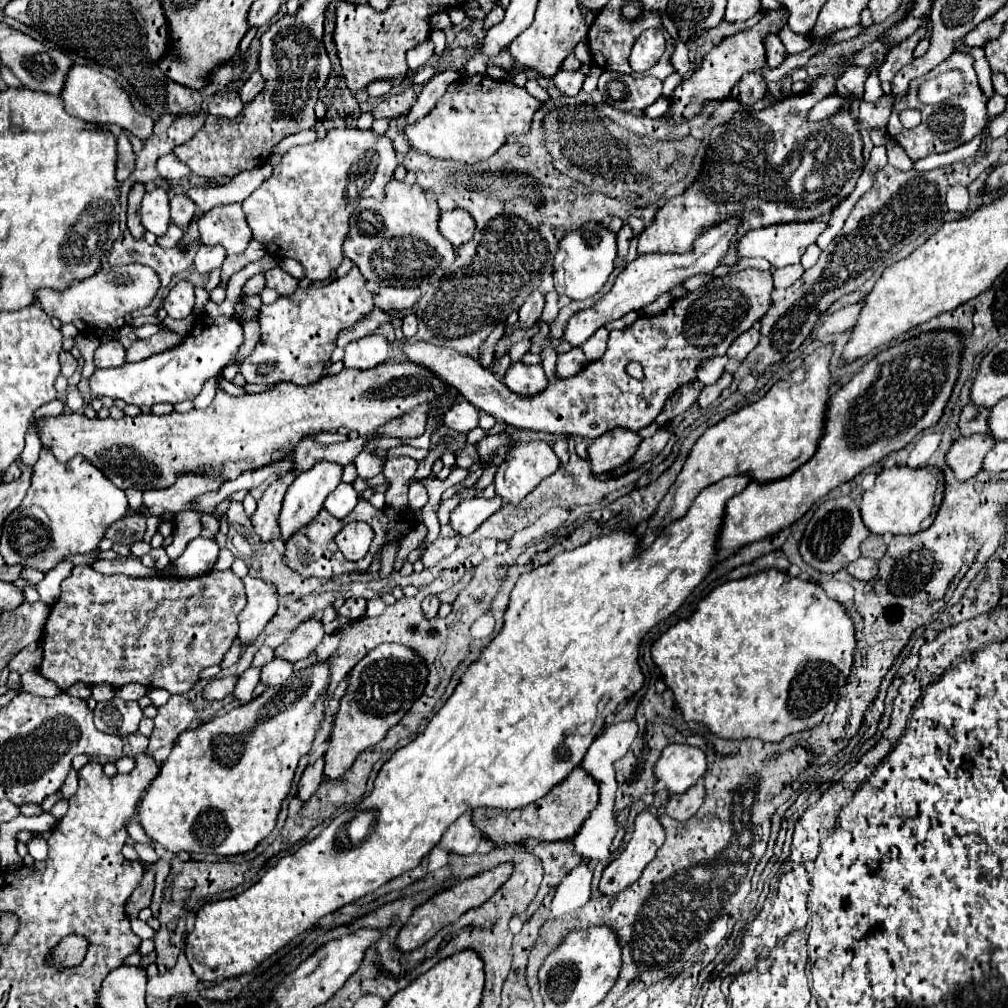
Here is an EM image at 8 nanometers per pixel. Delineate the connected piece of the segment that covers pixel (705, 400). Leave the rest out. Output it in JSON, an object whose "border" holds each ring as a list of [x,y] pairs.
{"border":[[[723,373],[719,381],[715,381],[713,385],[707,385],[707,387],[701,389],[701,393],[699,393],[699,397],[697,397],[695,403],[697,403],[701,409],[707,407],[707,405],[711,405],[729,383],[731,383],[731,373]]]}

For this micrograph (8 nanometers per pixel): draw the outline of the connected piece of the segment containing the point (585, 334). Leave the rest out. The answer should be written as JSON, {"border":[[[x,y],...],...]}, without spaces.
{"border":[[[729,217],[725,221],[721,221],[719,225],[707,229],[701,237],[697,237],[697,241],[693,243],[691,253],[679,253],[679,255],[639,255],[635,261],[631,261],[615,279],[613,289],[601,299],[597,301],[593,307],[583,309],[579,313],[575,313],[569,323],[567,323],[567,331],[565,331],[565,341],[569,341],[573,347],[581,347],[599,327],[603,327],[605,323],[623,317],[629,311],[641,311],[645,305],[653,303],[659,295],[669,293],[675,285],[683,285],[685,279],[693,277],[693,275],[703,275],[703,273],[711,273],[713,269],[717,269],[721,265],[721,259],[725,257],[731,239],[737,235],[737,229],[741,225],[741,217]]]}

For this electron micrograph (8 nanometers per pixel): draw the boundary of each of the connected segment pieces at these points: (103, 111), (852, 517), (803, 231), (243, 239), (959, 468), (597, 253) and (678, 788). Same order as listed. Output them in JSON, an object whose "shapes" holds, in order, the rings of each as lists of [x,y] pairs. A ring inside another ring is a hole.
{"shapes":[[[[73,65],[65,77],[65,85],[61,91],[61,99],[65,103],[65,111],[73,117],[79,117],[89,123],[115,123],[123,131],[131,133],[133,137],[147,141],[153,133],[153,119],[141,115],[133,109],[127,93],[117,85],[113,79],[103,75],[101,71],[87,67],[87,65]]],[[[845,495],[839,499],[823,501],[817,511],[813,513],[803,539],[799,543],[799,553],[807,565],[821,573],[837,573],[839,569],[847,567],[851,561],[859,559],[859,543],[869,535],[869,529],[863,525],[857,503]]],[[[809,221],[809,223],[781,223],[781,225],[769,225],[769,227],[761,227],[761,229],[753,229],[747,231],[739,241],[737,241],[737,257],[745,259],[745,257],[761,257],[767,259],[771,263],[771,267],[781,269],[785,265],[791,263],[799,263],[801,255],[805,253],[805,249],[815,243],[817,235],[827,227],[825,221]]],[[[241,203],[213,207],[209,213],[203,213],[197,223],[201,243],[223,245],[227,249],[227,255],[243,253],[253,239]]],[[[989,433],[973,437],[957,437],[945,455],[945,463],[957,481],[967,481],[981,471],[985,453],[995,445]]],[[[585,223],[577,231],[567,233],[559,249],[555,253],[555,263],[553,263],[553,277],[555,277],[555,291],[559,295],[567,295],[569,299],[583,301],[591,295],[595,295],[609,279],[613,273],[613,261],[617,255],[617,245],[615,245],[615,233],[607,231],[599,223]]],[[[667,745],[653,767],[657,781],[665,783],[669,793],[685,793],[705,771],[705,753],[691,745]]]]}

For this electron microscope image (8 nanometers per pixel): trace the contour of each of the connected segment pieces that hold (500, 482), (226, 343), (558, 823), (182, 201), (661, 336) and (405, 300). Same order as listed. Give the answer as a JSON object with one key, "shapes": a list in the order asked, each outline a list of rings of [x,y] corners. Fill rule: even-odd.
{"shapes":[[[[545,441],[523,443],[507,453],[503,463],[503,479],[495,479],[495,491],[503,501],[517,505],[545,477],[559,469],[559,459]]],[[[203,315],[203,321],[197,321],[191,333],[185,337],[177,349],[149,357],[139,363],[125,363],[115,369],[95,369],[91,375],[91,391],[101,397],[123,399],[125,403],[137,407],[153,407],[155,403],[181,403],[185,399],[193,401],[203,383],[215,377],[243,345],[243,327],[237,317],[211,317]]],[[[577,767],[569,777],[553,787],[541,801],[535,801],[533,805],[527,805],[525,809],[517,809],[513,813],[501,813],[499,809],[475,809],[473,811],[473,823],[483,833],[485,839],[493,841],[495,847],[505,845],[521,845],[525,839],[535,839],[541,843],[553,843],[553,841],[565,841],[571,839],[583,821],[589,817],[589,813],[599,803],[599,787],[587,773]]],[[[177,193],[177,195],[171,197],[169,205],[171,205],[171,221],[175,225],[179,225],[181,229],[187,229],[191,219],[193,219],[193,215],[195,215],[195,209],[197,209],[195,203],[187,195]]],[[[743,269],[719,277],[681,299],[675,299],[665,313],[653,317],[641,315],[629,329],[611,331],[607,351],[601,359],[589,363],[569,379],[549,381],[547,389],[529,397],[509,391],[491,369],[481,367],[477,359],[455,349],[417,341],[411,345],[401,343],[401,351],[409,361],[435,369],[435,373],[441,375],[445,383],[453,385],[453,389],[457,389],[469,403],[507,425],[583,437],[583,441],[577,439],[575,453],[587,457],[589,441],[585,439],[597,439],[615,427],[639,431],[651,425],[675,389],[695,381],[697,367],[703,361],[725,355],[731,341],[751,329],[767,313],[771,291],[771,271]],[[631,361],[637,361],[643,367],[643,379],[635,379],[627,373]]],[[[379,287],[373,301],[375,301],[375,307],[381,309],[381,311],[391,311],[391,309],[405,311],[405,309],[411,309],[417,303],[419,295],[421,295],[421,291],[417,287],[415,289]]]]}

